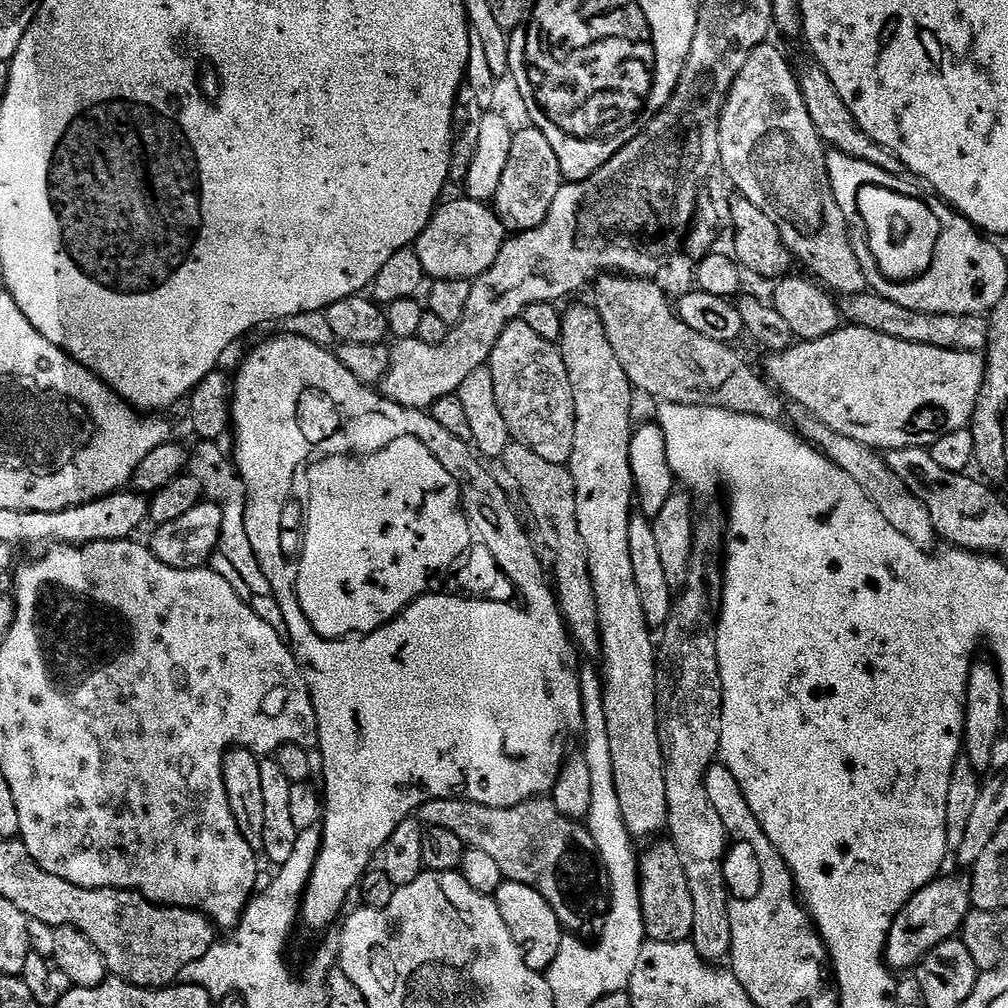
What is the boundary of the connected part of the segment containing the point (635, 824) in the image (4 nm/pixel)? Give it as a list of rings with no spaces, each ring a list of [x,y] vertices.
[[[576,304],[573,306],[569,312],[565,311],[563,313],[564,321],[562,322],[562,334],[558,341],[558,347],[562,358],[566,362],[566,374],[570,378],[570,386],[572,387],[572,393],[574,394],[574,410],[576,411],[576,429],[574,430],[574,450],[572,451],[572,457],[569,458],[567,462],[567,469],[571,472],[572,477],[574,478],[574,490],[576,491],[576,513],[578,514],[578,530],[582,534],[582,542],[586,546],[588,551],[588,565],[590,566],[590,578],[592,579],[592,585],[594,586],[594,598],[598,602],[598,622],[600,623],[600,646],[602,649],[602,661],[604,660],[604,668],[602,667],[602,679],[604,681],[604,705],[606,706],[606,730],[610,733],[610,758],[614,761],[614,790],[618,790],[618,803],[622,805],[622,822],[626,822],[626,830],[629,834],[633,836],[637,841],[644,840],[647,841],[649,838],[655,837],[657,834],[663,833],[665,831],[666,825],[668,823],[668,807],[666,806],[666,774],[664,773],[664,759],[662,758],[662,746],[658,742],[658,714],[656,713],[656,650],[657,645],[654,643],[653,633],[648,627],[646,622],[646,614],[642,610],[642,598],[638,598],[638,586],[634,583],[634,566],[630,563],[630,522],[633,518],[634,512],[634,491],[633,483],[631,476],[631,466],[630,466],[630,444],[631,438],[634,431],[634,423],[632,424],[632,396],[634,397],[634,389],[632,383],[626,378],[626,370],[622,370],[622,362],[618,362],[618,354],[614,354],[614,346],[610,346],[610,338],[606,336],[606,330],[602,324],[602,318],[600,317],[599,312],[596,311],[595,307],[589,306],[588,308],[584,304]]]

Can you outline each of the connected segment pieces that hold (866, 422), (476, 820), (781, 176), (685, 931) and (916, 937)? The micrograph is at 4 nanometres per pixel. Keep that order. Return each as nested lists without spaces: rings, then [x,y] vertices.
[[[841,326],[834,334],[826,334],[826,338],[801,340],[784,352],[773,352],[767,358],[767,379],[789,401],[792,399],[803,411],[817,416],[823,424],[830,426],[830,430],[885,453],[897,452],[900,448],[931,449],[938,438],[968,428],[984,377],[984,356],[979,352],[918,346],[914,342],[890,338],[878,330],[855,326]]]
[[[537,798],[527,800],[518,806],[509,808],[495,808],[494,806],[482,806],[473,804],[471,800],[431,800],[418,809],[418,819],[421,825],[429,828],[441,828],[451,830],[462,838],[464,845],[477,848],[485,854],[491,854],[494,862],[502,870],[505,881],[530,886],[550,902],[554,914],[558,918],[561,928],[576,930],[580,928],[596,912],[596,903],[605,899],[608,891],[608,882],[604,869],[600,867],[600,861],[596,854],[594,838],[589,834],[587,827],[579,820],[566,818],[554,806],[551,798]]]
[[[772,42],[759,44],[750,54],[746,66],[742,66],[742,70],[738,70],[738,78],[734,78],[734,86],[726,98],[724,109],[720,115],[719,167],[722,169],[722,172],[724,168],[725,174],[728,175],[729,182],[736,187],[735,191],[739,193],[739,195],[746,197],[750,202],[754,202],[754,206],[758,206],[758,210],[762,210],[762,214],[766,214],[766,218],[770,218],[770,222],[774,222],[774,226],[778,226],[780,236],[784,240],[784,245],[790,249],[793,257],[795,257],[799,263],[801,260],[801,262],[809,268],[807,271],[811,273],[823,287],[836,294],[841,292],[841,297],[844,298],[856,296],[859,292],[863,292],[868,288],[868,279],[862,270],[862,266],[858,262],[858,254],[854,254],[852,236],[848,232],[848,223],[842,214],[842,210],[838,206],[838,202],[834,198],[834,190],[830,186],[830,178],[826,170],[826,145],[824,141],[820,139],[814,122],[810,122],[810,110],[806,110],[806,102],[800,93],[800,82],[797,73],[794,71],[794,68],[792,72],[791,66],[788,65],[787,58],[772,45]]]
[[[660,839],[652,842],[657,844],[649,843],[649,848],[645,852],[641,851],[638,856],[640,910],[644,919],[644,935],[649,941],[682,944],[692,939],[694,898],[690,898],[690,886],[686,882],[682,858],[678,858],[678,850],[674,850],[671,839]]]
[[[967,873],[944,875],[916,891],[895,916],[884,944],[883,959],[889,969],[915,969],[934,946],[953,939],[963,929],[965,919],[972,911],[972,877]]]

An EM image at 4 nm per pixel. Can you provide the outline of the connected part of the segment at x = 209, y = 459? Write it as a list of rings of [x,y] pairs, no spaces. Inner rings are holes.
[[[200,442],[197,448],[191,449],[187,475],[198,478],[199,485],[202,486],[205,497],[211,503],[217,504],[222,510],[222,534],[220,535],[219,555],[224,555],[226,563],[232,567],[231,575],[235,577],[241,585],[245,584],[249,588],[252,596],[271,596],[270,581],[266,574],[262,574],[262,566],[258,566],[258,558],[254,558],[254,550],[250,547],[250,538],[246,534],[246,502],[248,501],[248,491],[242,482],[240,472],[236,469],[236,461],[231,455],[228,456],[216,442]]]

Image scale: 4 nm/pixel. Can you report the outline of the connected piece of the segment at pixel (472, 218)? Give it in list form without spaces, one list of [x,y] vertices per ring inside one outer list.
[[[469,198],[441,203],[432,213],[426,230],[414,245],[424,267],[425,277],[432,280],[475,280],[498,258],[506,239],[504,224],[487,203]]]

